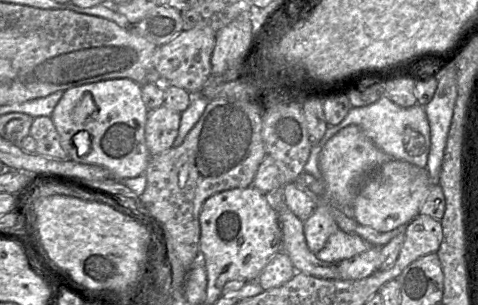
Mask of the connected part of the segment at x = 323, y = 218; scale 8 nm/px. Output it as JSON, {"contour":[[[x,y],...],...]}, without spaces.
{"contour":[[[316,206],[303,223],[306,243],[315,254],[325,246],[329,236],[338,229],[328,206]]]}

